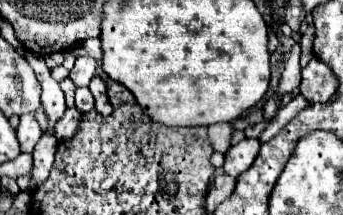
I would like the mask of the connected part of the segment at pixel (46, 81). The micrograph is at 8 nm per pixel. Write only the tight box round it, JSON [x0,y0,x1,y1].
[26,52,66,124]

